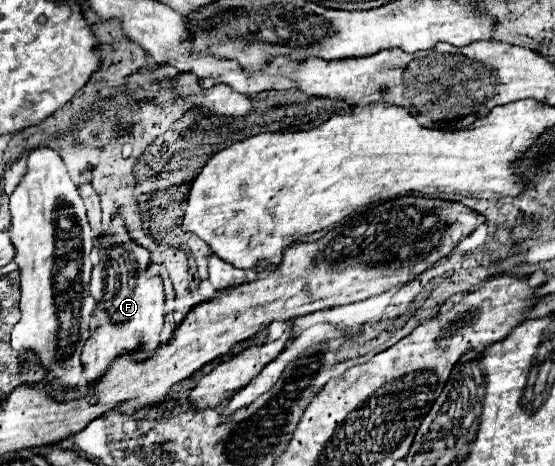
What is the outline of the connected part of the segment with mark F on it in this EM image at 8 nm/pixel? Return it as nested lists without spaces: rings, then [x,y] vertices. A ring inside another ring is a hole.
[[[120,210],[110,220],[110,232],[96,238],[94,248],[100,254],[106,254],[106,260],[104,264],[96,264],[90,276],[90,294],[94,294],[96,306],[94,316],[90,318],[90,340],[86,340],[82,352],[82,378],[88,384],[98,380],[114,356],[122,352],[134,352],[138,346],[142,346],[142,358],[150,356],[160,344],[160,330],[164,324],[162,278],[148,278],[150,250],[132,240]]]

